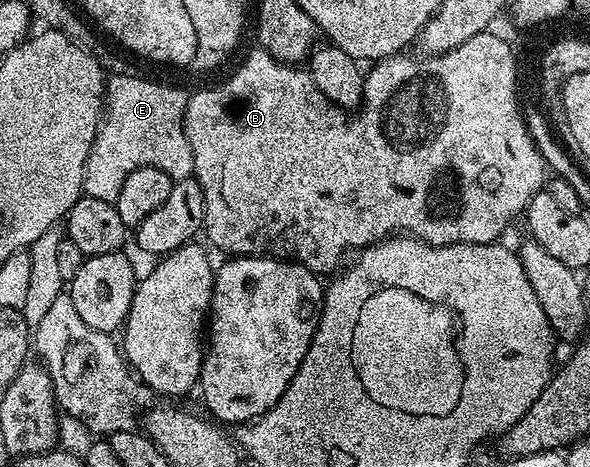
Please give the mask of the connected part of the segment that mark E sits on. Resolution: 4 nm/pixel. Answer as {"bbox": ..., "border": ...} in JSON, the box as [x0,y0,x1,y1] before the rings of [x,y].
{"bbox":[83,73,193,203],"border":[[[133,73],[111,75],[105,83],[104,111],[101,113],[99,130],[87,156],[86,170],[83,172],[83,193],[92,198],[115,203],[122,182],[136,169],[154,168],[166,173],[175,182],[187,180],[193,174],[193,150],[184,130],[185,108],[189,93],[182,89],[148,80]]]}

